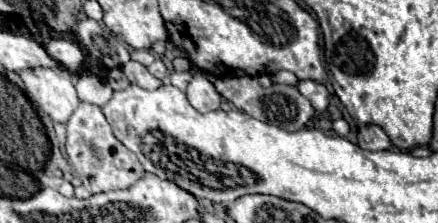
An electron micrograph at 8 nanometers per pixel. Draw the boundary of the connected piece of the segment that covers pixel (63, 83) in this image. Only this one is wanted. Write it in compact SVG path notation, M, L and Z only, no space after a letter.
M36 68L22 70L20 78L26 86L26 96L34 104L34 108L44 110L54 122L66 124L80 104L70 74Z

